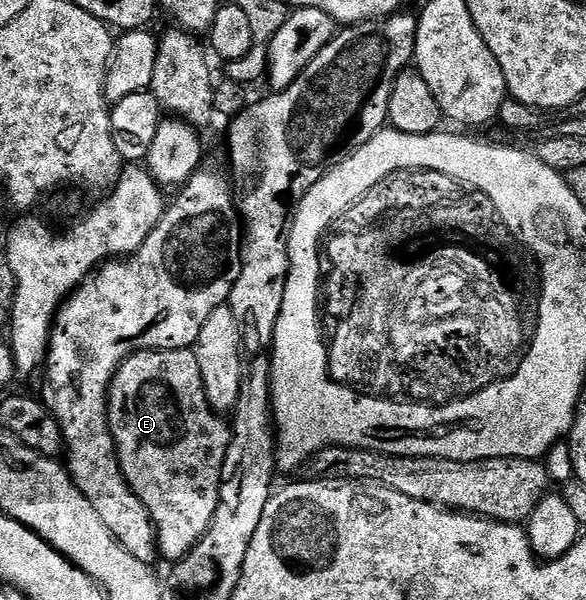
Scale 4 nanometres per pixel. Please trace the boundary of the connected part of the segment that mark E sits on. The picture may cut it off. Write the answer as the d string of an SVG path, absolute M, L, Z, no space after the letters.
M173 349L172 351L136 351L130 355L119 370L115 372L115 378L111 381L111 389L107 396L107 424L111 426L111 435L115 439L115 451L119 454L119 468L123 470L125 481L131 490L141 497L141 501L151 514L151 520L155 526L155 541L157 551L160 556L163 555L170 561L178 561L188 555L201 541L201 537L209 529L213 521L213 513L217 513L217 501L219 500L219 490L221 489L221 475L225 459L229 453L229 443L231 441L232 424L227 423L220 412L211 408L205 395L205 385L201 381L201 365L197 365L197 357L194 350Z

